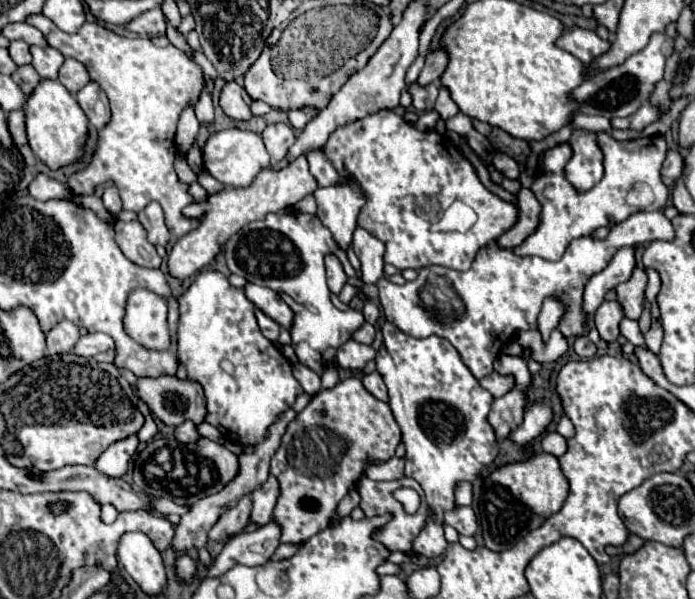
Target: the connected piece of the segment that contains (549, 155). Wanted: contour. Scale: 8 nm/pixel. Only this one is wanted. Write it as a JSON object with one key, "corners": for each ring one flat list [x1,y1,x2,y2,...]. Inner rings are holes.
{"corners":[[599,133,599,147,605,155,603,159,605,175,593,189,585,193,577,193,573,185,563,177,563,165,571,157,571,147,559,145,555,149,545,151,543,175,537,177,531,185,533,195,543,207,541,225,533,235,525,239,523,245,513,249,515,255,539,255,543,259,559,259,575,237,587,237,597,227,613,227,625,221,629,215,641,211,639,207,627,203,627,195,635,187,635,183,645,183,653,191,653,201,647,207,643,207,643,211,659,211,665,207,669,189,661,181,661,165,667,153,667,143,663,137,643,137,643,139,619,143,611,135]]}

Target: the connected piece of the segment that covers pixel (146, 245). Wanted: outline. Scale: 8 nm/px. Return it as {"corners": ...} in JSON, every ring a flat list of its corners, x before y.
{"corners":[[137,219,129,223,115,223,115,243,123,251,123,255,135,265,149,269,161,267,161,257,157,255,155,247,147,241,147,233]]}

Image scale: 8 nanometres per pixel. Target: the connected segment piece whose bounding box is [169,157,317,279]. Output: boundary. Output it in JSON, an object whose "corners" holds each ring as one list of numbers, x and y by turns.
{"corners":[[297,157,287,169,273,171,263,169,255,181,245,189,231,189,227,187,221,193,209,195,207,203,193,203,183,213,187,217,201,217,201,225,191,233,183,235,171,249,169,255,169,273,177,279,187,279,197,273,201,267,213,263,215,255,219,253,221,245,235,235,243,225,251,221,263,221,267,213,279,213,285,207,293,207,305,195,311,195,317,189,315,179,309,173,309,165,305,157]]}

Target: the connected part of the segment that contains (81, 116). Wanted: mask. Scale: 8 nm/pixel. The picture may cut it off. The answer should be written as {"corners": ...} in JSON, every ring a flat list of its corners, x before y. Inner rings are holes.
{"corners":[[41,81,35,93,27,99,27,137,33,153,49,167,61,169,77,163,85,155,85,141,89,135,89,119,79,107,77,99,59,81]]}

